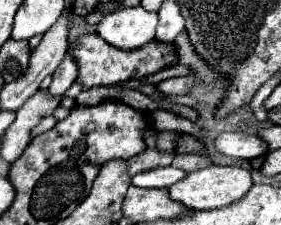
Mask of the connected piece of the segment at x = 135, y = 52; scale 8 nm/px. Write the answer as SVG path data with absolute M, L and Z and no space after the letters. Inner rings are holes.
M83 35L77 45L71 47L71 55L79 63L79 81L85 87L99 87L99 85L115 85L129 79L143 79L147 75L153 75L165 67L171 67L177 63L177 49L173 43L161 43L161 41L149 41L147 45L139 49L117 49L105 43L99 35Z

